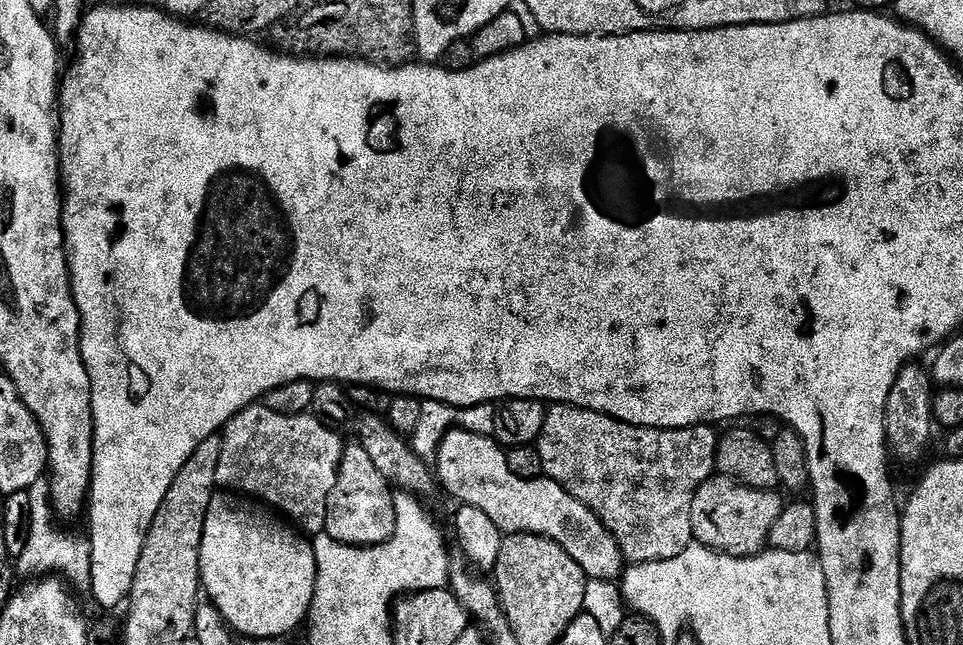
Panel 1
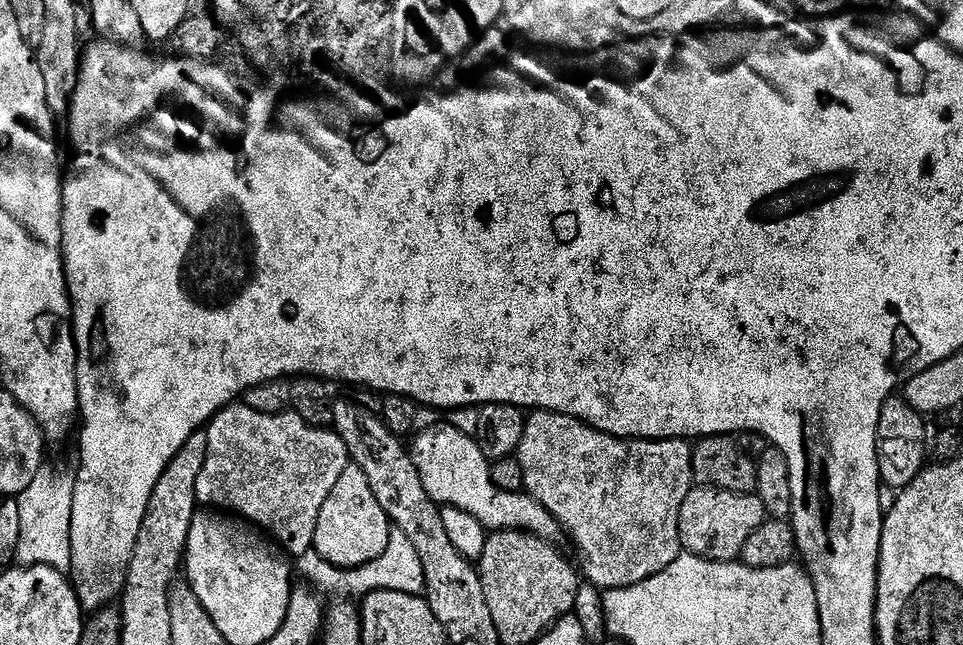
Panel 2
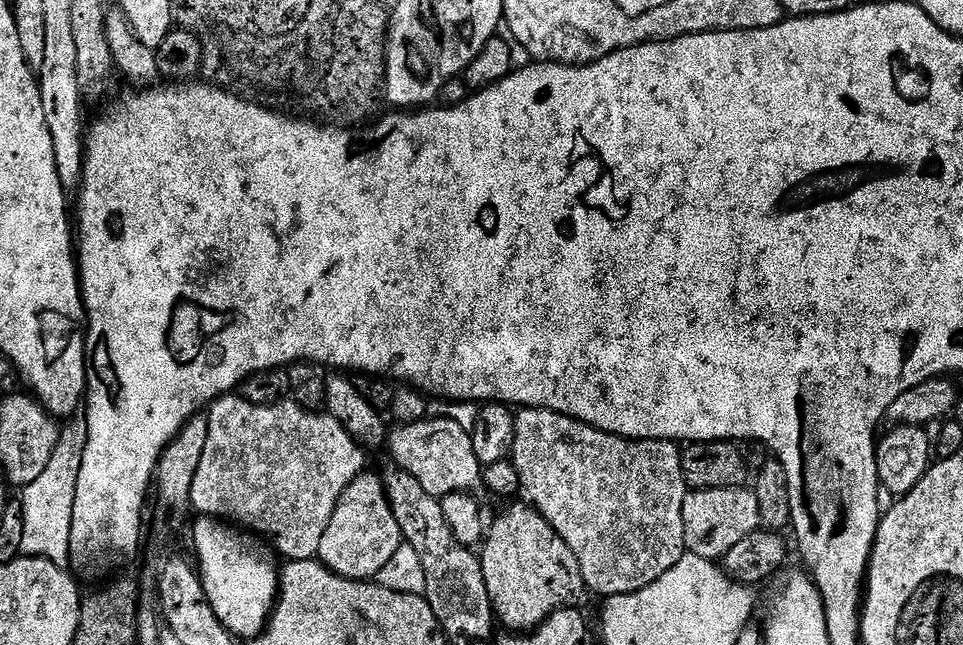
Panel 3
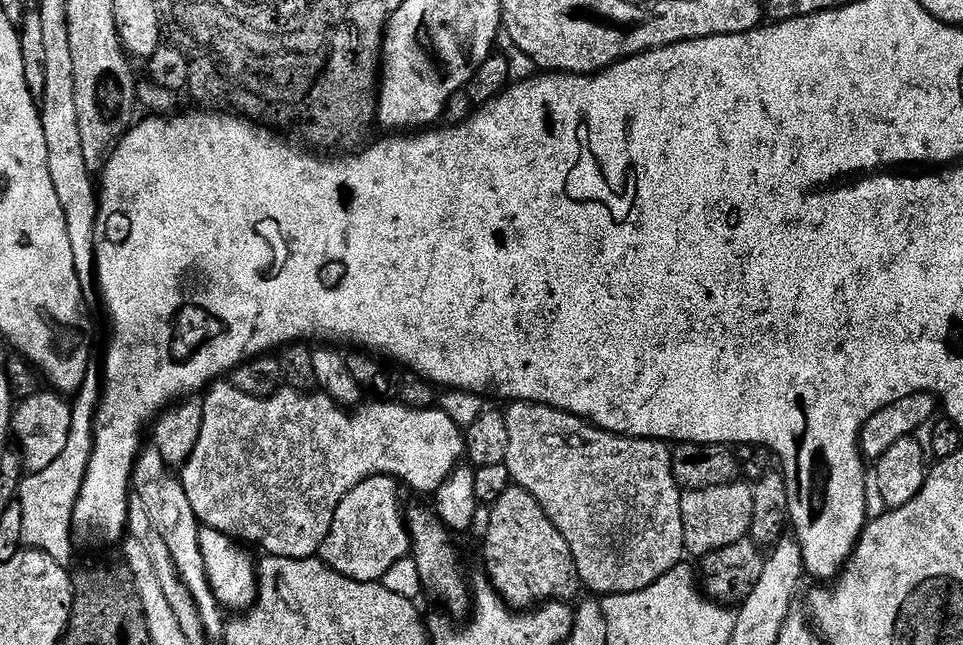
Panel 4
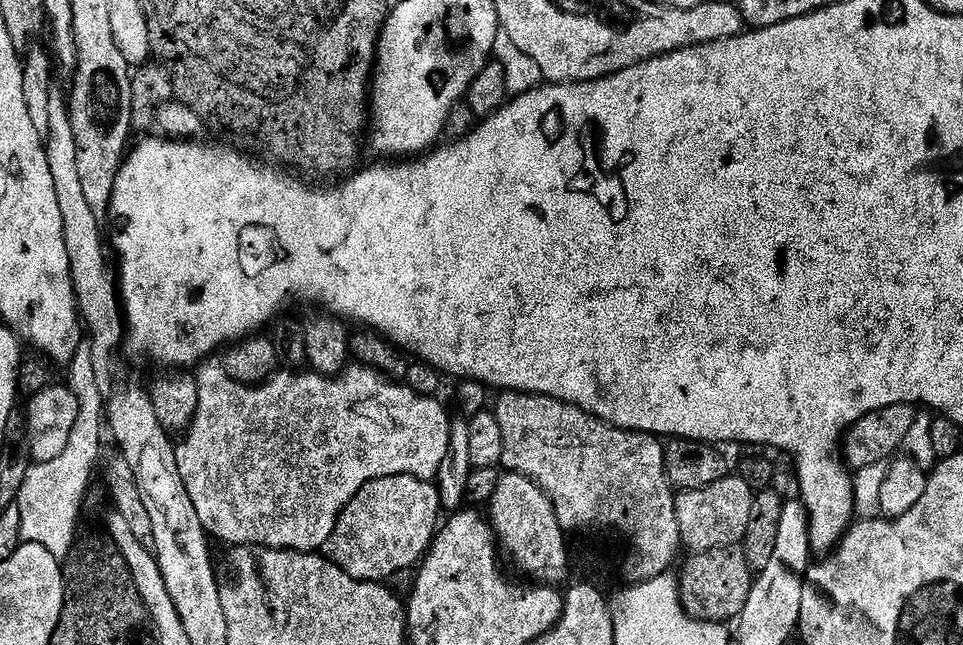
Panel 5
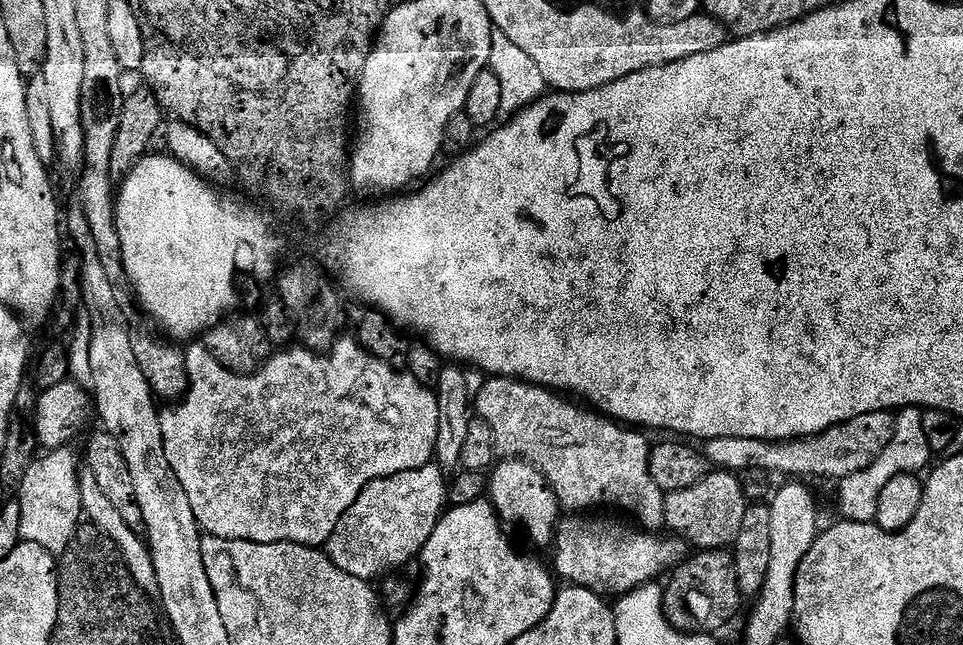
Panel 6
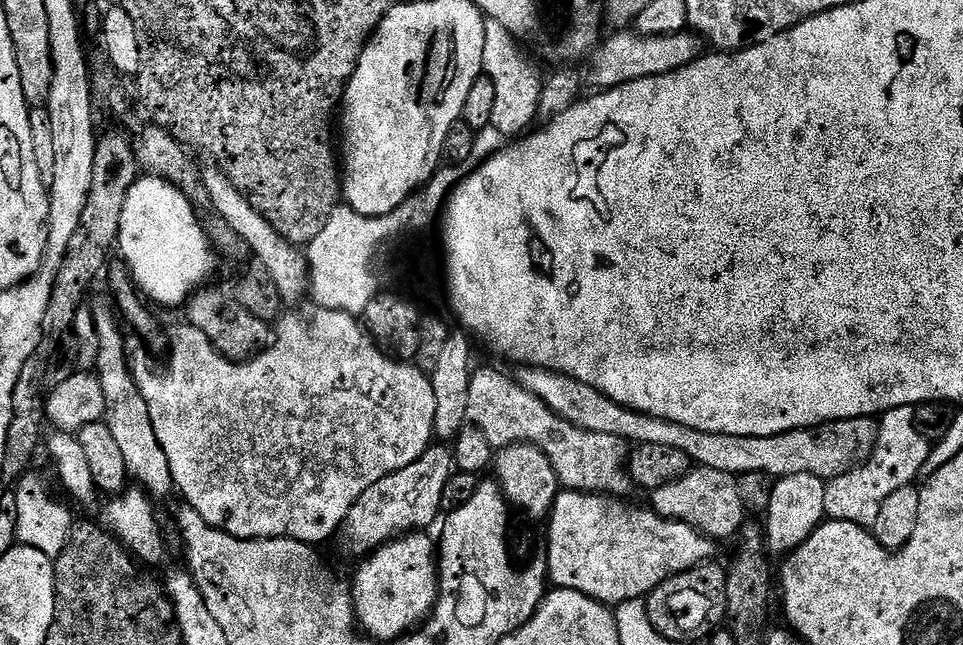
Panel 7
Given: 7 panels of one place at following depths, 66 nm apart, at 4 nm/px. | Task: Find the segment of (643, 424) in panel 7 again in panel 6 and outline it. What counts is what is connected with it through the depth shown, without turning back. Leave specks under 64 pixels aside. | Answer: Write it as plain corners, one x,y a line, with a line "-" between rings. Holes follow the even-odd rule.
891,411
871,412
870,414
858,414
858,418
850,418
841,424
835,424
830,430
820,432
816,436
805,436
803,440
755,440
754,438
714,438
705,440
702,451
705,458
716,470
723,470
733,474
749,472
750,470
762,470
769,474
777,472
784,478
808,478
804,476
821,476
822,479
832,479
833,482
845,480
850,474
858,474
858,470
866,470
890,446
894,438
895,415

